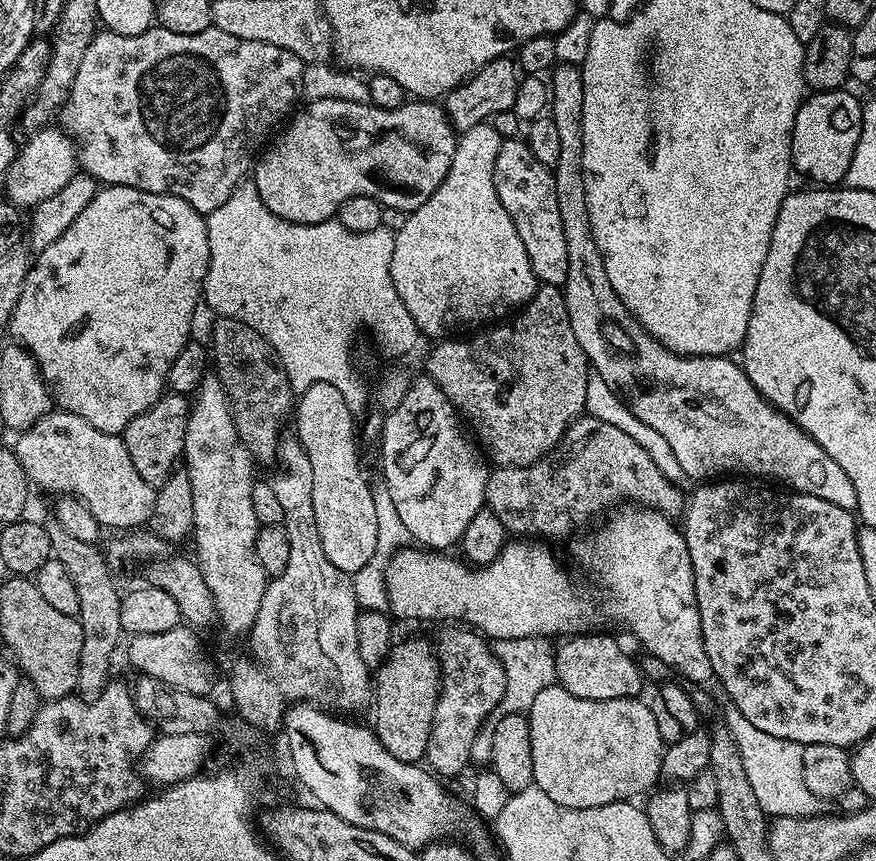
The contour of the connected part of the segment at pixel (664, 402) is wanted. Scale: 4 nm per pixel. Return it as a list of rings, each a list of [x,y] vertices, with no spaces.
[[[557,63],[551,69],[551,76],[550,115],[554,126],[558,129],[558,162],[554,165],[554,175],[556,177],[554,190],[558,194],[558,214],[562,217],[562,234],[566,234],[566,278],[562,285],[562,291],[564,293],[564,305],[570,314],[570,326],[574,330],[574,338],[578,338],[578,346],[582,346],[591,371],[605,379],[606,383],[624,400],[629,410],[637,418],[644,422],[646,426],[650,426],[655,433],[662,434],[662,437],[666,438],[667,445],[674,450],[674,455],[678,458],[678,463],[682,466],[682,470],[685,471],[689,481],[708,482],[713,478],[727,477],[729,474],[739,474],[744,478],[752,478],[748,476],[765,476],[768,480],[777,480],[780,483],[777,485],[783,486],[785,489],[801,492],[814,498],[822,498],[822,502],[834,502],[834,506],[842,506],[842,510],[855,513],[858,506],[858,493],[854,491],[854,482],[850,482],[850,478],[846,478],[846,470],[842,470],[842,466],[838,466],[838,462],[834,462],[834,458],[830,458],[822,450],[822,446],[818,446],[818,442],[814,442],[814,438],[810,438],[805,434],[790,417],[775,408],[750,382],[750,378],[744,373],[743,367],[737,361],[735,364],[732,358],[728,356],[679,356],[678,353],[672,352],[666,346],[662,346],[659,340],[655,340],[636,321],[635,316],[630,314],[630,310],[626,310],[622,298],[618,298],[618,294],[614,294],[614,286],[610,286],[610,278],[606,278],[604,259],[598,250],[598,242],[594,242],[594,234],[590,226],[590,214],[586,210],[586,186],[584,185],[584,175],[582,174],[582,78],[580,77],[580,69],[571,64]]]

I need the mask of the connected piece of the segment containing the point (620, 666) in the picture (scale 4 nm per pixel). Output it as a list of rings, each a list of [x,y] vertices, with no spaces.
[[[572,634],[564,645],[556,648],[556,678],[558,684],[578,699],[617,700],[618,698],[639,697],[642,673],[639,663],[624,653],[624,648],[612,636],[594,636],[598,634]]]

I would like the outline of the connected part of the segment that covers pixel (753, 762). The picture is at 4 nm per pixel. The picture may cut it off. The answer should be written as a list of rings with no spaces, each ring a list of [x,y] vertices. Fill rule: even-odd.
[[[729,707],[726,726],[732,731],[732,737],[742,756],[742,766],[746,766],[746,778],[754,788],[754,798],[758,798],[769,817],[774,816],[814,816],[821,811],[822,801],[810,790],[802,778],[802,750],[804,745],[796,744],[786,738],[774,738],[766,730],[758,730],[750,718],[746,718],[737,708]],[[780,748],[780,753],[776,753]]]

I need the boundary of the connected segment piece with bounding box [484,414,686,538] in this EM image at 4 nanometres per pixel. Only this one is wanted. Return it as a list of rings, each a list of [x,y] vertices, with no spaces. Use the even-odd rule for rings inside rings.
[[[581,414],[565,430],[556,447],[538,462],[517,468],[493,467],[488,474],[484,502],[498,518],[498,522],[502,522],[505,533],[512,535],[513,532],[516,535],[513,537],[516,538],[544,538],[540,536],[568,536],[572,528],[586,523],[591,516],[604,511],[607,513],[625,502],[654,508],[663,516],[676,518],[686,507],[686,496],[682,493],[684,493],[682,488],[670,482],[669,478],[654,466],[654,459],[650,458],[646,450],[638,446],[625,431],[602,422],[601,418]]]

